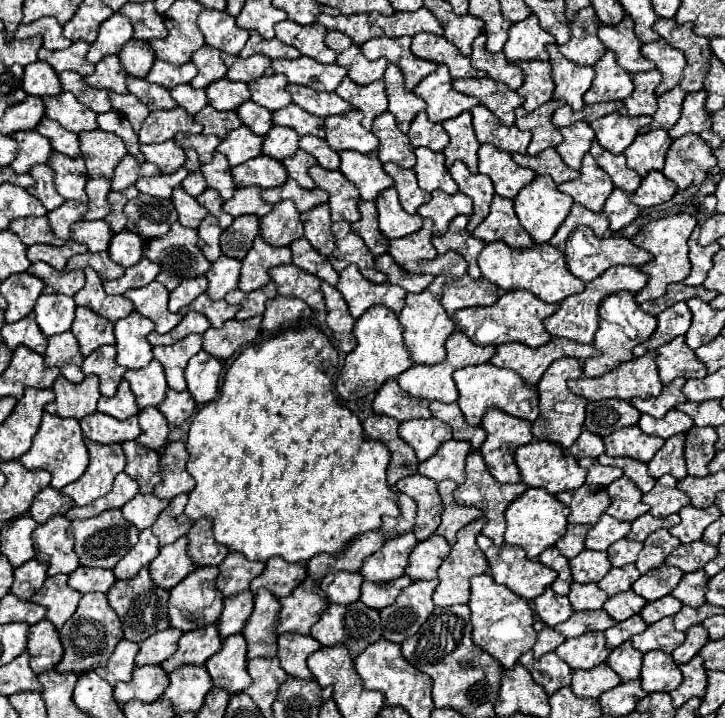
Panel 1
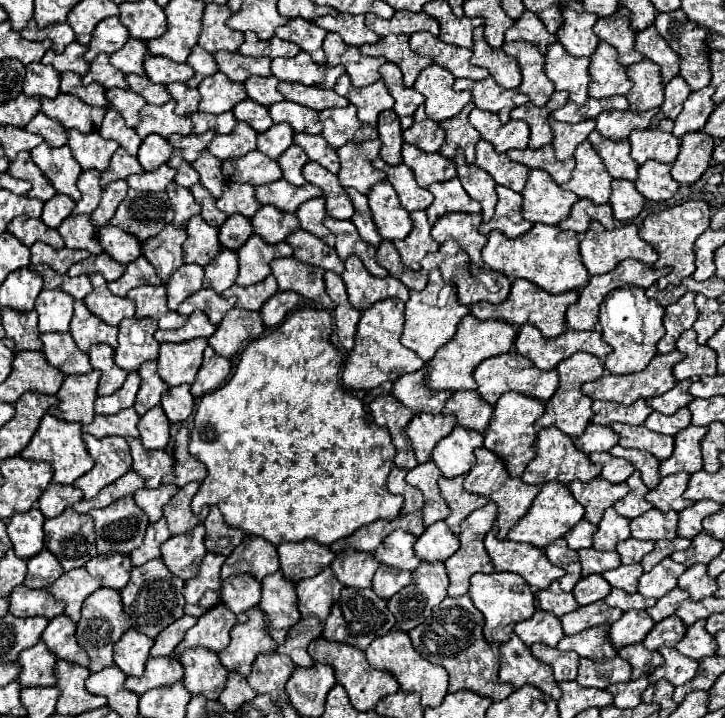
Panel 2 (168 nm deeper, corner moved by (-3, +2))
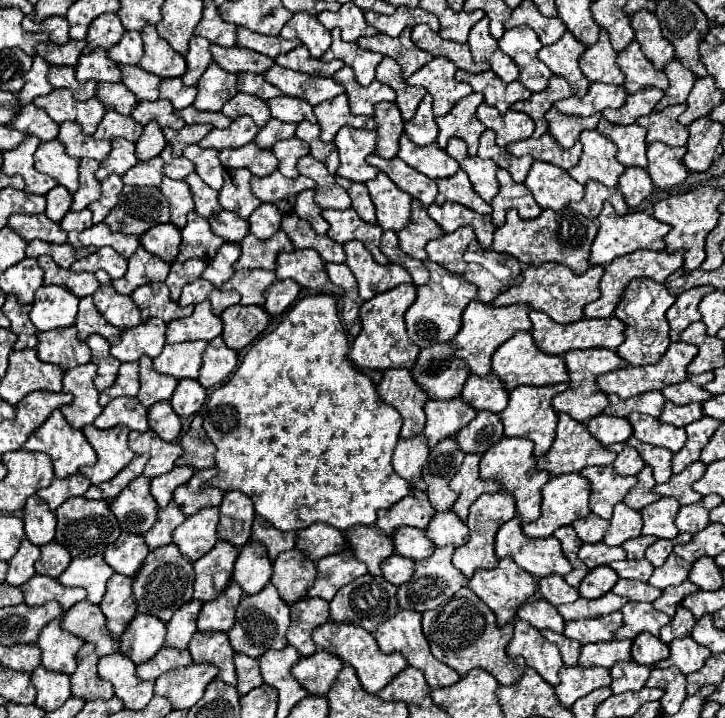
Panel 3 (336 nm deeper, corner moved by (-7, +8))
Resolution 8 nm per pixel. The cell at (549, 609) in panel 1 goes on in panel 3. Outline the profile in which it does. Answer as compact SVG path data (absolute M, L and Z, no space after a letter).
M558 574L540 580L540 594L544 600L550 600L554 606L570 604L570 602L576 602L580 598L578 588L568 586L566 580Z

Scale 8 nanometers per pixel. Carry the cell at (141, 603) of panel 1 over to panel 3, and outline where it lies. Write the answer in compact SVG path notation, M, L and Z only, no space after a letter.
M168 544L158 550L152 550L148 558L144 560L144 566L138 570L138 574L132 580L138 614L152 614L160 618L162 622L168 622L172 614L186 602L192 600L192 584L194 584L194 570L190 560L182 558L178 546Z

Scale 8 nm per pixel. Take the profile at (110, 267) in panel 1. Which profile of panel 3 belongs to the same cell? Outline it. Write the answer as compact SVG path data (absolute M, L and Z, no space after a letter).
M98 248L94 254L76 260L70 266L74 272L96 272L96 270L106 270L110 278L120 278L126 274L128 260L122 258L116 250L112 248Z

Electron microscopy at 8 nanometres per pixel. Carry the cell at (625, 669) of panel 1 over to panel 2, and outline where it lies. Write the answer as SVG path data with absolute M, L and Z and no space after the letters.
M628 644L626 648L620 648L618 654L632 664L632 678L650 674L656 666L662 664L662 656L658 652L644 648L642 644Z

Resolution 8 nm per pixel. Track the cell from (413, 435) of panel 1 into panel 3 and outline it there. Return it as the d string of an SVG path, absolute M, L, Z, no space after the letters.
M452 398L450 402L442 400L428 400L424 404L426 412L426 446L430 450L436 448L438 442L454 436L462 426L466 426L470 420L474 420L476 412L472 406L462 402L462 398Z

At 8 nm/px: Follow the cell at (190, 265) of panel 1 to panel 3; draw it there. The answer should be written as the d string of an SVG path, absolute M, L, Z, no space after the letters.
M158 224L140 236L140 244L154 256L172 264L178 256L180 230L174 224Z

